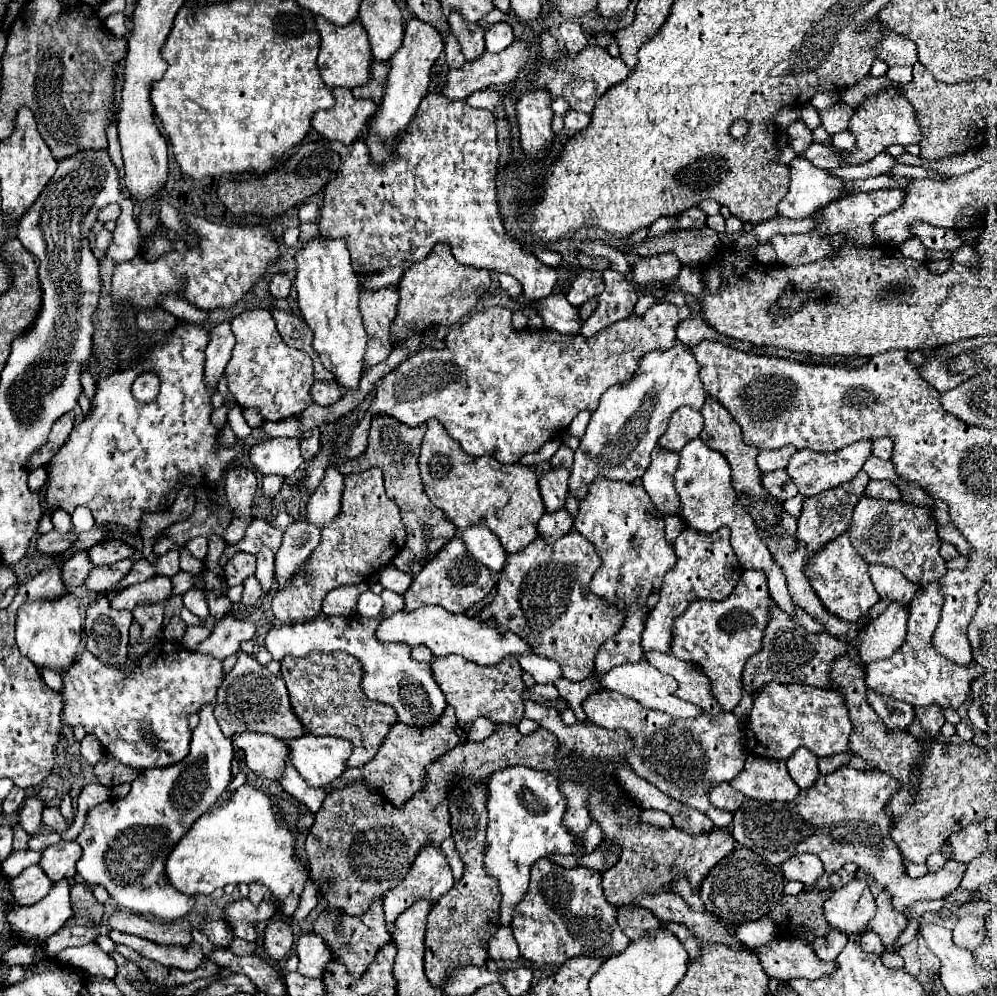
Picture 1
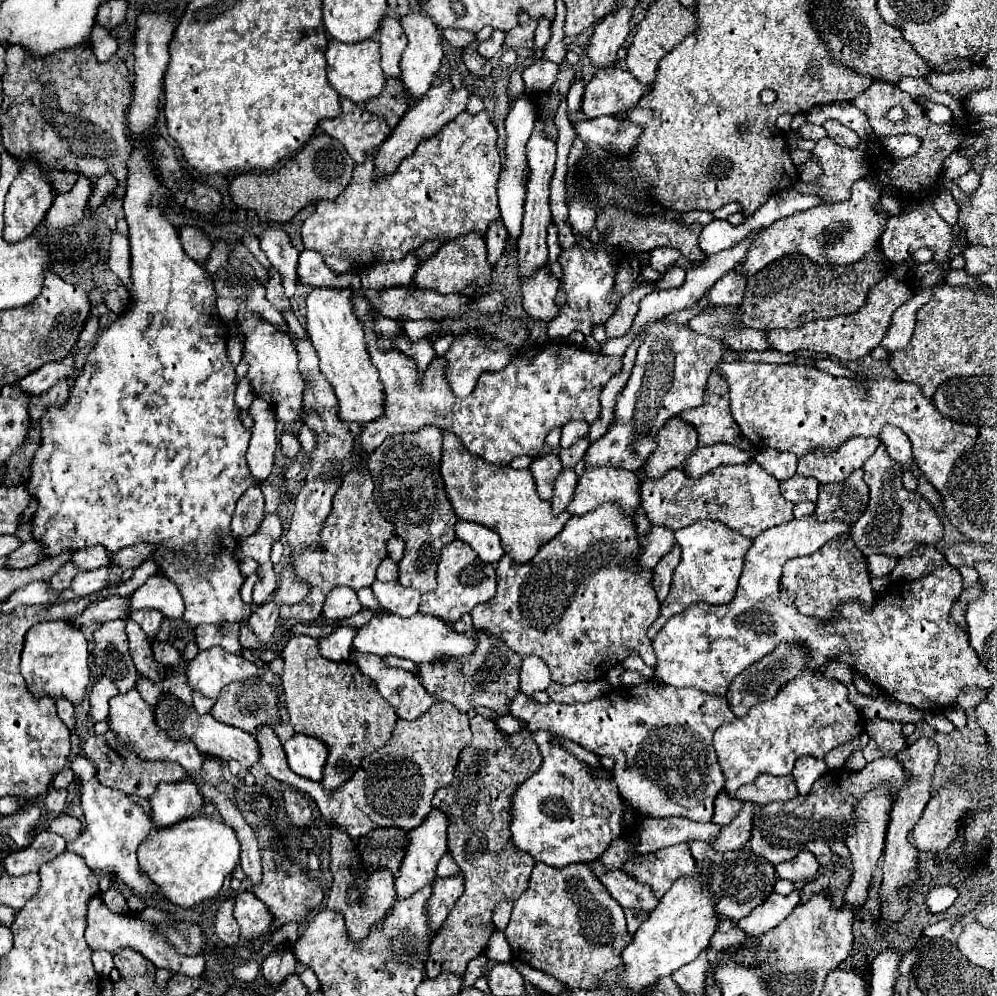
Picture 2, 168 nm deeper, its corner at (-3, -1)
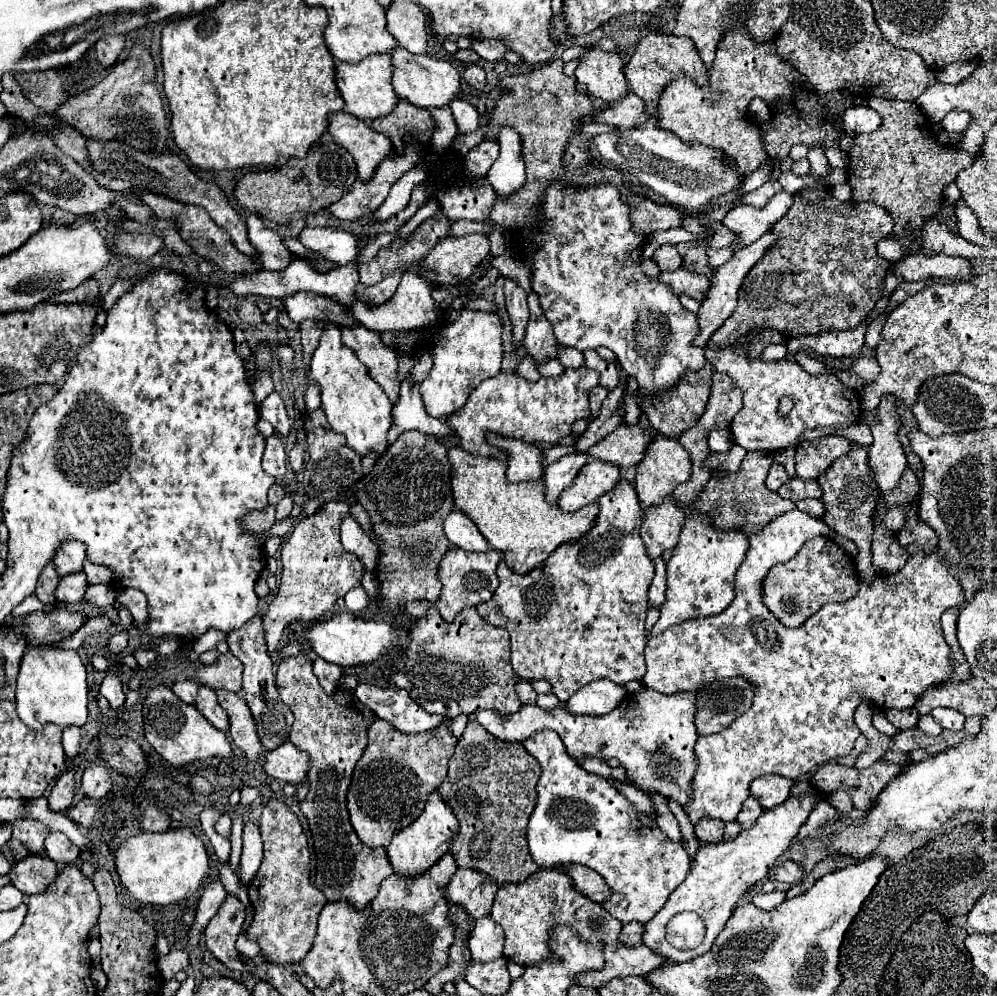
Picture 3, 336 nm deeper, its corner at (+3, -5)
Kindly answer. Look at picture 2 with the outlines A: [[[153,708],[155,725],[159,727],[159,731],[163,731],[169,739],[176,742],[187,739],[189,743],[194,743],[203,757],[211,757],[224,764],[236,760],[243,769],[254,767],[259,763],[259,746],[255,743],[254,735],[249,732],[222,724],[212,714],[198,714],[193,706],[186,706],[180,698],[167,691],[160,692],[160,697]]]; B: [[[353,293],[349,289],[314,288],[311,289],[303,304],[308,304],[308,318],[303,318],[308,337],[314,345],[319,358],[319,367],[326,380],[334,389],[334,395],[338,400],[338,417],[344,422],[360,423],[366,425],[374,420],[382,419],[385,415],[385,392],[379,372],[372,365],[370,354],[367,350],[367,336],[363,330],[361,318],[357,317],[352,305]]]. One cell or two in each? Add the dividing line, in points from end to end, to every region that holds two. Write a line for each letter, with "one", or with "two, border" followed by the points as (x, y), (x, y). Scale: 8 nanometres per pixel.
A: one
B: one

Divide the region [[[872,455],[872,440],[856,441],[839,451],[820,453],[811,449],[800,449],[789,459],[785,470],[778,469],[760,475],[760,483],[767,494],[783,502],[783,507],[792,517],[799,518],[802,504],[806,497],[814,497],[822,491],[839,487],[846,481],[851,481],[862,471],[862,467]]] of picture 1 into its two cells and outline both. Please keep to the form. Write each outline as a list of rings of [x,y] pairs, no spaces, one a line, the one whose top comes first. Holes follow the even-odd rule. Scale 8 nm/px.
[[[863,439],[856,441],[839,451],[820,453],[811,449],[800,449],[789,459],[785,468],[787,474],[792,479],[798,494],[806,497],[814,497],[822,491],[839,487],[846,481],[851,481],[855,475],[862,471],[862,467],[872,455],[872,440]]]
[[[778,469],[760,475],[760,483],[767,494],[783,502],[783,507],[792,517],[799,518],[805,496],[798,494],[798,490],[787,471]]]

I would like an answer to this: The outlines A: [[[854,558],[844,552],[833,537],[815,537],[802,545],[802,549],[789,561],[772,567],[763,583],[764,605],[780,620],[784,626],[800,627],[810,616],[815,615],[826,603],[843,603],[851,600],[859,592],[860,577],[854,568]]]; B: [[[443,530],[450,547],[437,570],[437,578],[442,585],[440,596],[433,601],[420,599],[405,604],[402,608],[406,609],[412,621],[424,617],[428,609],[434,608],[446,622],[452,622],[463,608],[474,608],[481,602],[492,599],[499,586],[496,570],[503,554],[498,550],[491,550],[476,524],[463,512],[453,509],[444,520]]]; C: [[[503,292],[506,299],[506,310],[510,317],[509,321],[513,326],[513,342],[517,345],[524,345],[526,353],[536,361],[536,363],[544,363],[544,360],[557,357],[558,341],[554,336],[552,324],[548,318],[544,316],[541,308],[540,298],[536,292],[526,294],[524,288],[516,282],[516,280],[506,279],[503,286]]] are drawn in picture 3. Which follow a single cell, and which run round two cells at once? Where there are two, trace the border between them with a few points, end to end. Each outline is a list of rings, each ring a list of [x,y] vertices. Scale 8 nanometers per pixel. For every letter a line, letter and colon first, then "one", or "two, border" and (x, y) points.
A: one
B: two, border (450, 545), (456, 545), (467, 551), (481, 552), (490, 550)
C: two, border (527, 294), (528, 319), (523, 333), (523, 344)

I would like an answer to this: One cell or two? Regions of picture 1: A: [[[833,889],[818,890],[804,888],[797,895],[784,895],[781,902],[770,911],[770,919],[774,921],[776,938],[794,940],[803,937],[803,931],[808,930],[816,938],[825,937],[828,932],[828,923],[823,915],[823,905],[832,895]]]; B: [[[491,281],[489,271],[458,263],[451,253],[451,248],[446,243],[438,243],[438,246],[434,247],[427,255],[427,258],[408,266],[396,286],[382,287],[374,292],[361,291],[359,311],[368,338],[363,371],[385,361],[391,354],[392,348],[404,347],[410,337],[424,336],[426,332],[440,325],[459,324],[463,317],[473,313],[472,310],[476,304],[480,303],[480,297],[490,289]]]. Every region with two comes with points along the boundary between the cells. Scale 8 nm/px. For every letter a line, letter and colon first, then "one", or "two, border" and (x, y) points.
A: one
B: two, border (396, 286), (398, 300), (395, 316), (389, 328), (392, 347)

